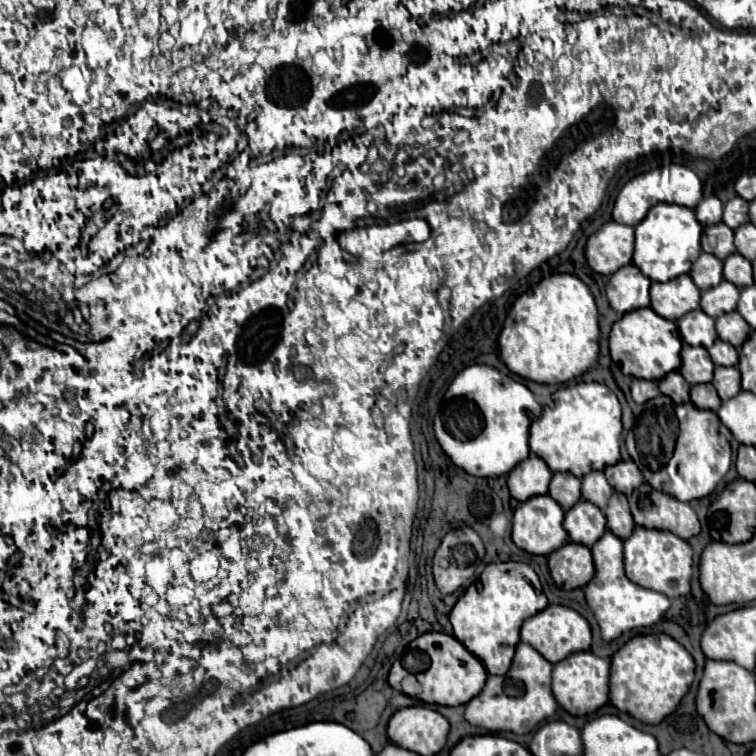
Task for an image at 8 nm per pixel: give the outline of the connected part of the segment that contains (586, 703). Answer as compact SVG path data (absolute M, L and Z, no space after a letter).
M579 651L553 665L553 695L571 715L591 715L609 701L609 661L591 651Z

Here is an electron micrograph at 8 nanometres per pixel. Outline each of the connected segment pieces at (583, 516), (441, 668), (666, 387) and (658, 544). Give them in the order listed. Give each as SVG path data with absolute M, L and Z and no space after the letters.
M579 501L565 513L565 531L569 539L591 547L605 533L605 515L589 501Z
M423 633L421 637L417 637L409 645L409 651L423 651L429 657L429 665L403 665L405 669L415 671L415 677L421 683L419 699L425 701L425 703L447 705L447 707L465 705L477 693L481 693L481 689L483 689L483 685L487 681L485 665L475 655L471 655L453 635L447 635L447 633Z
M677 371L659 381L659 390L663 395L669 395L676 405L690 402L689 383Z
M635 527L631 537L625 539L625 573L633 583L645 589L659 591L669 599L681 597L691 589L691 571L693 551L689 543L669 531Z

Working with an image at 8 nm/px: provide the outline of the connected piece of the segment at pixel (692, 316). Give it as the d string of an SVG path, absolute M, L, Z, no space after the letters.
M695 309L693 313L687 313L685 317L681 317L677 321L677 327L683 341L689 345L701 345L709 349L709 345L713 345L713 341L717 339L715 319L703 313L701 309Z

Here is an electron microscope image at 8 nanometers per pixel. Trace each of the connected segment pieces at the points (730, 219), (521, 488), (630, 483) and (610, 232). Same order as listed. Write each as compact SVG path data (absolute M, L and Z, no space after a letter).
M733 197L724 205L722 222L729 225L731 229L737 229L745 221L749 221L749 203L741 197Z
M529 455L509 473L509 491L517 501L527 501L529 497L545 495L551 481L551 469L537 455Z
M619 461L617 465L607 467L603 473L605 477L609 477L613 489L625 493L627 497L629 493L633 493L633 489L637 489L643 483L643 473L633 461Z
M607 221L593 233L585 247L587 263L601 275L611 275L633 257L633 227L617 221Z

